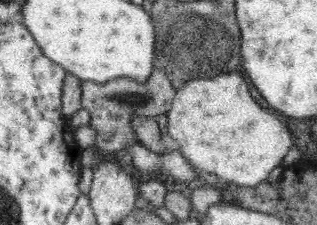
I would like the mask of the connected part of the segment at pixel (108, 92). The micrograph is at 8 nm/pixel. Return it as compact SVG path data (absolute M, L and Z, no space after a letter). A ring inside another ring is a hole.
M153 66L146 82L139 82L139 85L135 85L135 91L139 93L133 93L133 83L137 81L127 76L117 76L104 84L90 81L80 83L81 107L90 113L89 124L96 133L93 149L103 158L115 155L117 151L123 151L129 148L133 141L137 141L138 137L133 129L138 120L147 117L156 118L171 109L176 91L171 87L171 80L159 67Z

